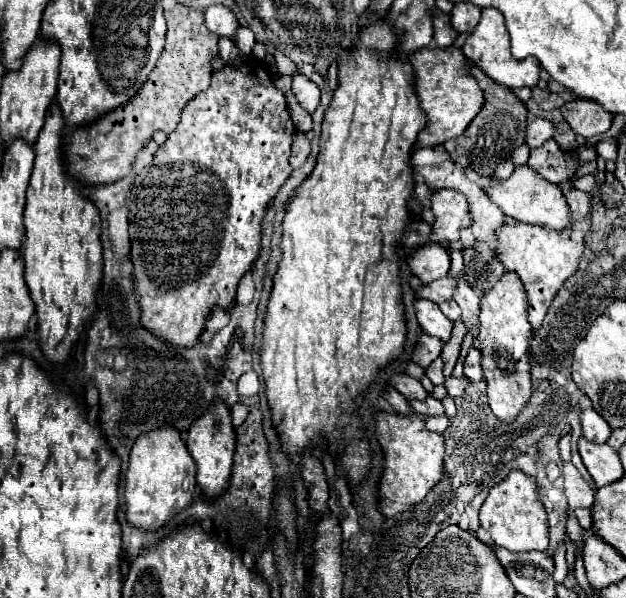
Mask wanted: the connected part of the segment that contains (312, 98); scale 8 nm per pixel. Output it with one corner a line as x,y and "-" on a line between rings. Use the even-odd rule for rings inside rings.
305,75
293,77
293,95
297,97
299,105
301,105
305,111
309,111
309,113
313,113
315,107
319,105
319,89
317,89
317,85
311,83

